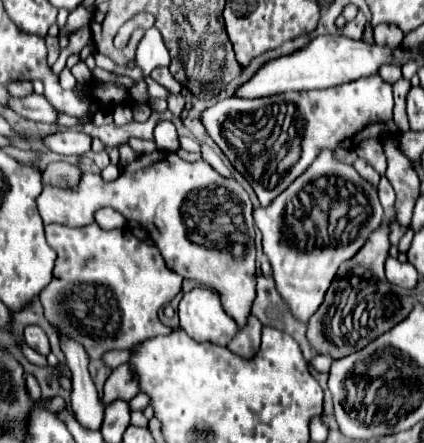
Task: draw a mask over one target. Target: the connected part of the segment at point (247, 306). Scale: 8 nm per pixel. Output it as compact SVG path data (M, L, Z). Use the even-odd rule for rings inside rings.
M176 152L144 154L140 160L122 168L116 182L104 182L98 174L82 174L78 188L44 188L36 202L44 224L58 222L64 226L90 224L94 222L94 212L104 206L118 210L128 222L134 220L148 232L168 268L218 292L226 314L232 316L238 330L248 324L256 292L252 202L236 180L220 176L208 162L184 162ZM234 232L248 234L238 240ZM200 234L206 234L208 240L204 238L204 242L222 242L222 238L232 238L232 250L238 248L238 258L232 256L228 248L216 250L202 246Z

